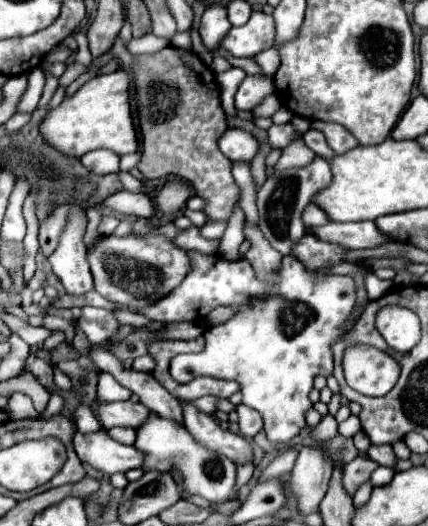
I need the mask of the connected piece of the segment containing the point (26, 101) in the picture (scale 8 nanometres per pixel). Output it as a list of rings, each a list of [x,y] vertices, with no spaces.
[[[34,68],[30,70],[28,74],[28,88],[22,96],[22,102],[18,106],[18,112],[34,112],[36,110],[36,104],[42,96],[42,90],[44,90],[44,84],[46,84],[46,76],[40,68]]]

